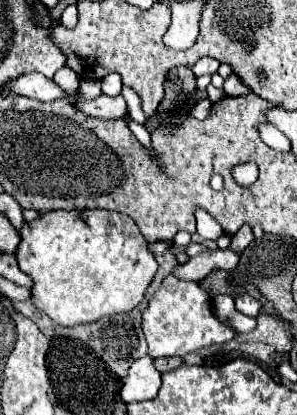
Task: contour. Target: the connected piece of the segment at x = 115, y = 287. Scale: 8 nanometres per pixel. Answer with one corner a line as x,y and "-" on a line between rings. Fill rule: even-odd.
52,210
40,214
36,220
26,222
20,230
22,242
16,250
16,262
22,272
26,272
34,286
30,288
30,302
46,312
60,326
90,324
104,316
130,312
136,308
146,288
150,286
158,264
136,224
120,212
108,210

